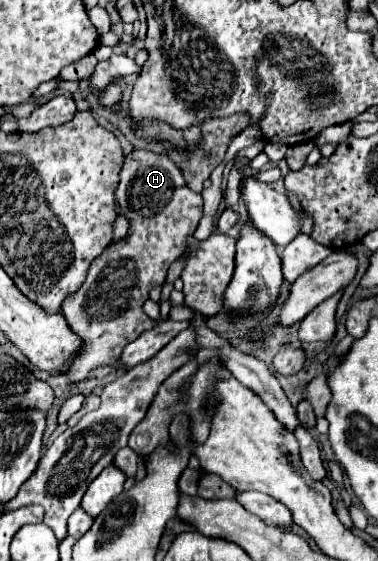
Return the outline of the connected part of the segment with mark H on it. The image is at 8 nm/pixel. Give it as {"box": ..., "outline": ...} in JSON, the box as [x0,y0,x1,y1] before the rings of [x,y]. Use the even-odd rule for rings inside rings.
{"box":[62,150,202,384],"outline":[[[132,150],[124,158],[114,196],[116,212],[130,222],[128,234],[92,262],[86,282],[62,306],[68,326],[84,342],[66,370],[72,384],[86,380],[98,366],[116,366],[122,346],[154,326],[142,312],[142,304],[152,286],[164,284],[170,264],[180,258],[186,248],[186,236],[194,234],[202,216],[202,194],[186,188],[182,172],[168,156],[150,150]]]}

